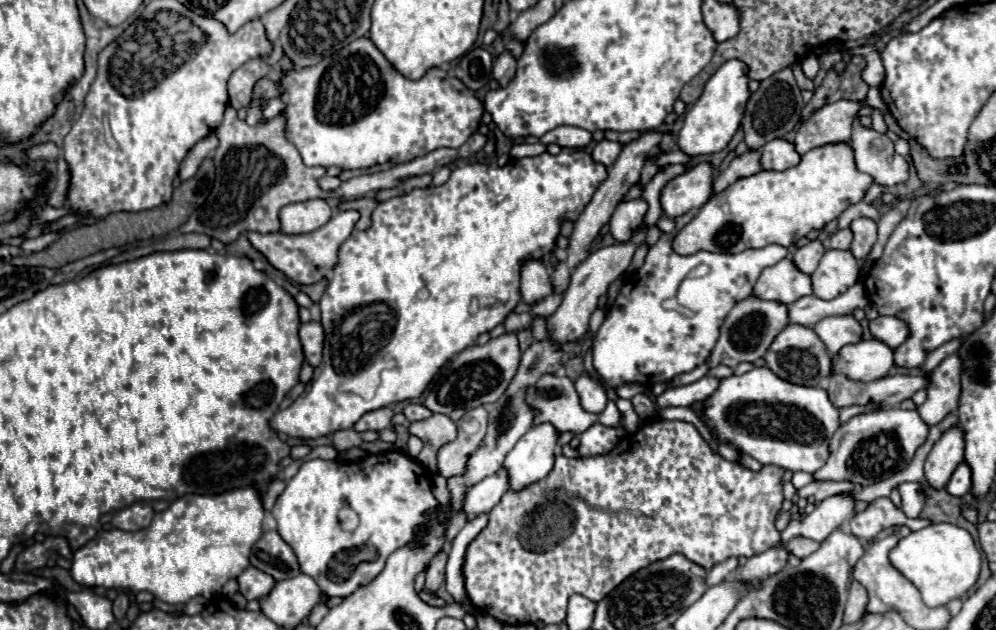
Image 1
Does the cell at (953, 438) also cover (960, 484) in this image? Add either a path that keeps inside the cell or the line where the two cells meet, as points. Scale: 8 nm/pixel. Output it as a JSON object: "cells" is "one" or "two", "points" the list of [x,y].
{"cells":"two","points":[[945,489],[946,485],[948,484],[948,481],[952,478],[952,475],[954,474],[956,467],[960,465],[961,462],[964,462]]}

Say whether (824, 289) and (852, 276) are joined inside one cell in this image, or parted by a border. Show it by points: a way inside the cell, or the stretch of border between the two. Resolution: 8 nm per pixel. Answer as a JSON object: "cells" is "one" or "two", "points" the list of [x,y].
{"cells":"one","points":[[838,285]]}

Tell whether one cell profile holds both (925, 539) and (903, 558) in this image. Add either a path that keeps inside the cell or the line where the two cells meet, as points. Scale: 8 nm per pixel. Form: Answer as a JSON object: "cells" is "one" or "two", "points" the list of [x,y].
{"cells":"one","points":[[906,562]]}

